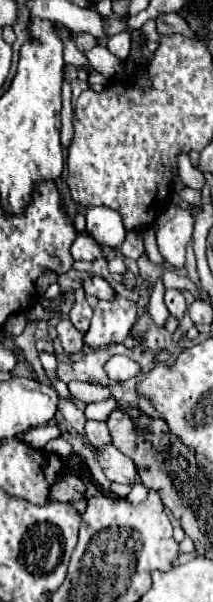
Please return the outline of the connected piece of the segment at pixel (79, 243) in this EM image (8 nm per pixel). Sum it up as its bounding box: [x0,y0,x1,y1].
[71,233,101,261]

